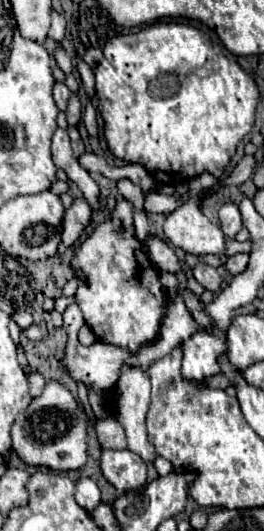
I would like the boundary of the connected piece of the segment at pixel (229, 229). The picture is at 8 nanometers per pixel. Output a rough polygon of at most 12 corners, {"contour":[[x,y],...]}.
{"contour":[[234,204],[220,208],[222,232],[234,238],[242,230],[240,210]]}

